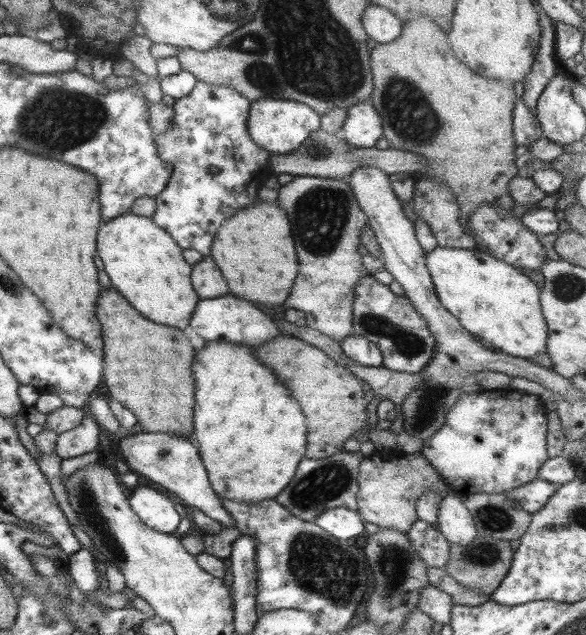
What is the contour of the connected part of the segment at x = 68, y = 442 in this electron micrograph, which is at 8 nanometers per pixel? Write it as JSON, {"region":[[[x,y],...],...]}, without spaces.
{"region":[[[87,410],[83,413],[85,413],[84,418],[77,427],[57,435],[55,451],[52,454],[56,454],[62,460],[84,455],[98,447],[100,428]]]}

